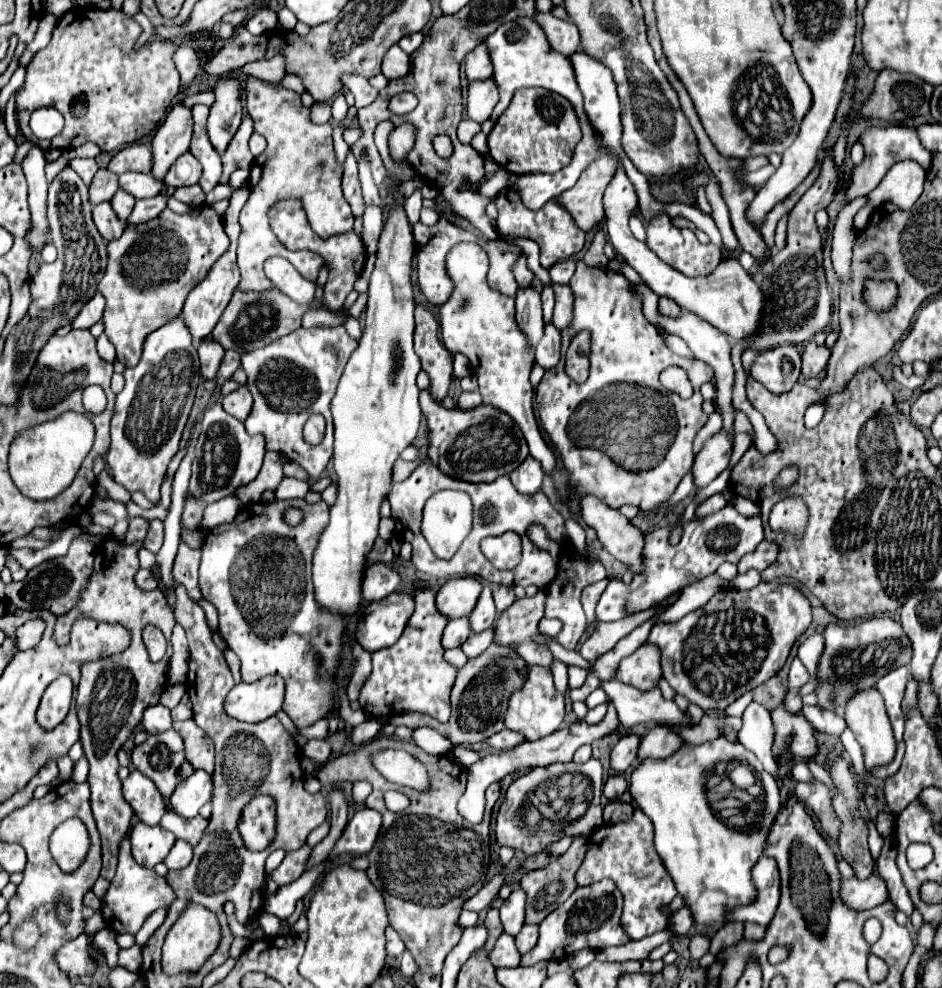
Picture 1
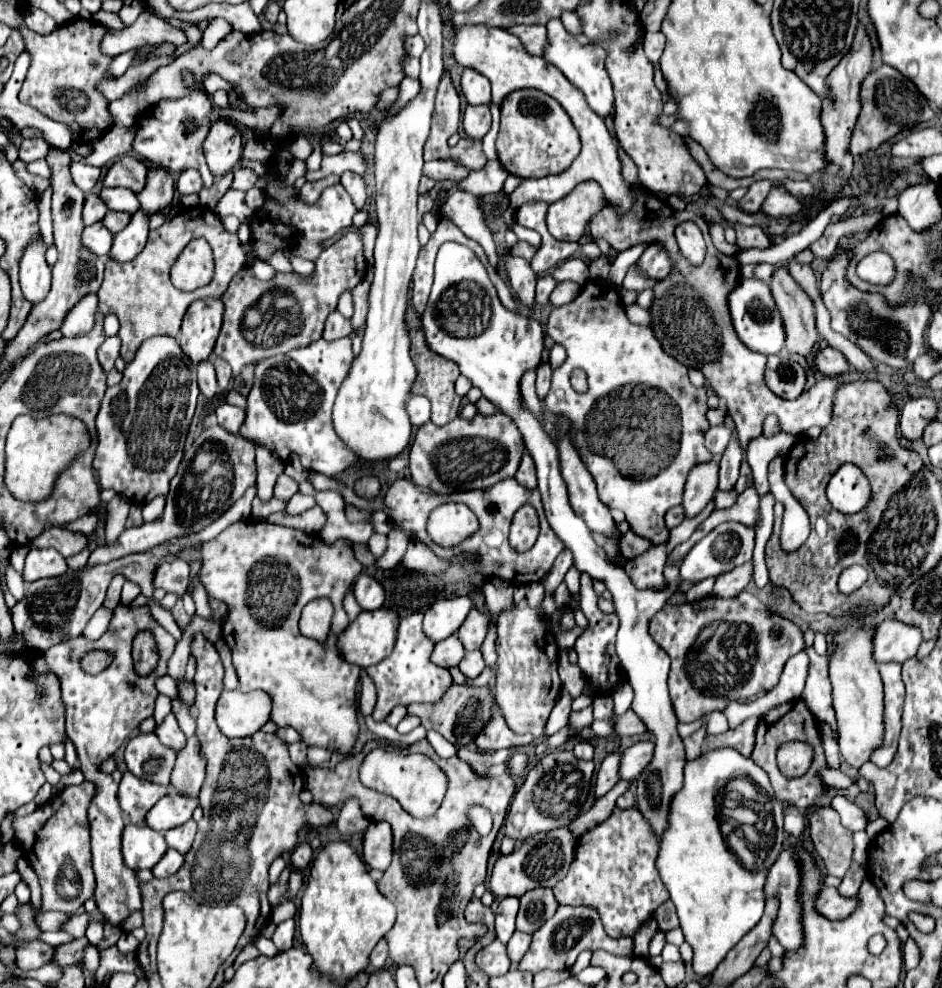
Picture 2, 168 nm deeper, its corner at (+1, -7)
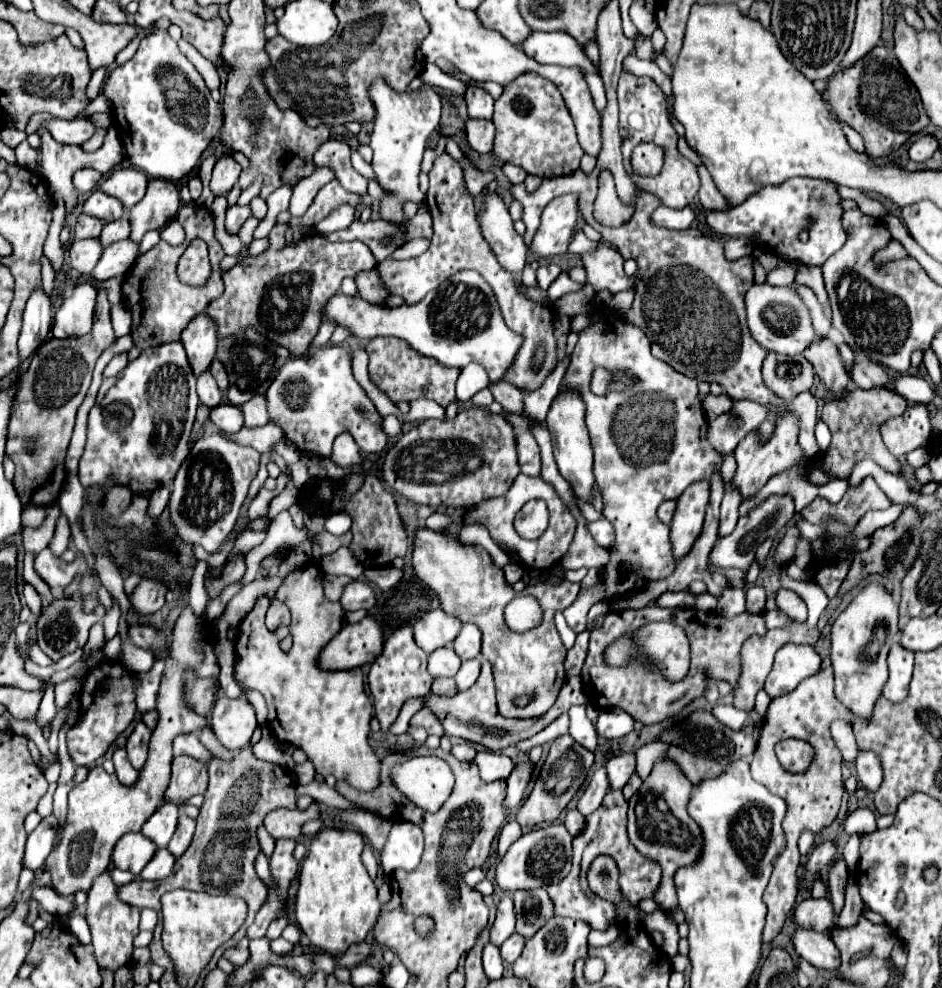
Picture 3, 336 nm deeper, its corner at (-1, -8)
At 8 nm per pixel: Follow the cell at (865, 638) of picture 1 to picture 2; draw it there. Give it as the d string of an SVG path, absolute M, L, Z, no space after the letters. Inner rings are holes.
M886 619L876 627L874 659L876 663L886 663L886 661L904 663L906 659L918 653L920 643L922 635L918 627L906 625L898 619Z

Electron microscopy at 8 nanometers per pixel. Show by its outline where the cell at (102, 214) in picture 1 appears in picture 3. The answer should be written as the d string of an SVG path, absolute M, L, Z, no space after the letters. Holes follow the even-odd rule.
M84 238L84 240L74 240L70 248L70 266L78 274L90 274L92 268L96 266L96 260L100 260L102 244L98 238Z

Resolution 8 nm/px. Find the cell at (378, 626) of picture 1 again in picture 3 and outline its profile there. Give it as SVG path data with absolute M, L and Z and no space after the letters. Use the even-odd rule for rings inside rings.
M366 616L356 624L342 626L342 630L324 646L320 666L324 670L352 670L372 664L372 660L380 656L382 644L382 624L372 616Z

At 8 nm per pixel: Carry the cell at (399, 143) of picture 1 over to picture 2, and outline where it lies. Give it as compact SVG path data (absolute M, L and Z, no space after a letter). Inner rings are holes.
M422 3L420 13L418 13L418 27L420 35L426 41L426 51L422 53L422 73L420 73L420 83L422 89L420 93L408 101L406 107L402 107L396 115L386 117L378 125L376 133L376 153L374 153L374 179L376 179L376 219L378 219L378 239L376 239L376 251L374 251L374 281L370 289L370 311L366 319L366 329L364 329L364 345L360 355L354 359L350 375L342 383L336 403L334 403L334 413L332 421L338 431L338 435L348 443L352 451L358 453L360 459L368 463L384 463L392 457L398 457L410 443L412 437L412 425L406 413L406 401L410 399L410 383L414 383L416 367L410 359L410 337L406 331L404 323L404 311L408 303L408 289L410 289L410 275L416 265L416 257L420 251L420 243L416 237L418 221L420 215L416 211L416 199L418 199L418 183L422 177L422 147L428 139L430 133L430 119L434 113L434 97L436 89L440 83L440 77L444 73L444 63L442 63L442 23L438 15L438 7L434 3Z

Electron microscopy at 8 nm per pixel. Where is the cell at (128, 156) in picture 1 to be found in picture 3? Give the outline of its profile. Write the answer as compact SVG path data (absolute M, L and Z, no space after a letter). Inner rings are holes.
M118 168L104 180L100 188L108 196L118 198L124 208L132 208L146 194L146 184L148 176L144 176L144 172L136 172L136 168Z

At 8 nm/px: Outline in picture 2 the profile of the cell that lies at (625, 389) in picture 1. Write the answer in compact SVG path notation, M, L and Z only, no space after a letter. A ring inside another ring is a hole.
M590 279L572 303L554 307L546 333L556 343L564 345L568 355L552 373L552 387L544 401L546 409L554 415L558 413L572 419L572 441L598 485L600 501L610 509L624 511L632 533L648 539L652 545L666 543L670 531L664 525L664 513L682 503L682 489L690 469L714 459L704 447L704 435L710 429L706 419L706 387L696 389L688 381L688 369L670 359L670 355L658 347L650 327L632 325L628 321L620 295L614 291L610 281ZM572 369L584 369L588 373L588 393L580 395L572 389Z

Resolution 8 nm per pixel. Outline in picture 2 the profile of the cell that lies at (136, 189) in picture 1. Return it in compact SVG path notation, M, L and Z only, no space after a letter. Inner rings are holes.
M114 187L114 189L102 189L98 193L98 197L106 203L106 207L110 211L124 211L124 213L130 213L134 215L138 211L138 199L132 191L126 191L124 187Z

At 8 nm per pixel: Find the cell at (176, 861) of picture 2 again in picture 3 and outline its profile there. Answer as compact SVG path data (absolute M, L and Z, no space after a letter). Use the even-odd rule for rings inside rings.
M160 848L154 854L154 858L148 862L148 866L140 872L140 878L144 878L144 880L164 880L172 874L174 862L176 862L176 858L166 848Z

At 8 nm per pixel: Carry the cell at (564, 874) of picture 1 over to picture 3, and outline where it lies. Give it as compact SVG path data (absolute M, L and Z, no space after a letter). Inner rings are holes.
M544 888L520 890L514 894L516 908L516 932L524 938L532 938L552 916L552 900Z

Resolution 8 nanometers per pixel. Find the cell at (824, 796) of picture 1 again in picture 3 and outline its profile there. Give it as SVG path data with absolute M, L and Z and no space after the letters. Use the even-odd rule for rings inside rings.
M840 856L828 870L828 888L830 888L830 900L834 902L836 912L842 910L844 904L844 886L848 882L848 866L846 860Z

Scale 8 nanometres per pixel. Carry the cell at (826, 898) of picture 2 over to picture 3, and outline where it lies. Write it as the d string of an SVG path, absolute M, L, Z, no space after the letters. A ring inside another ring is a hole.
M806 898L796 906L794 922L798 926L824 932L836 922L836 910L832 908L830 898Z

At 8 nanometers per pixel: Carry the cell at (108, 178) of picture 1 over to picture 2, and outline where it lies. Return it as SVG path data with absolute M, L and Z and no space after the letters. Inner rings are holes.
M88 193L86 195L86 201L84 201L84 211L82 211L82 223L88 227L88 225L94 225L98 221L102 221L106 215L106 205L98 199L96 193Z

